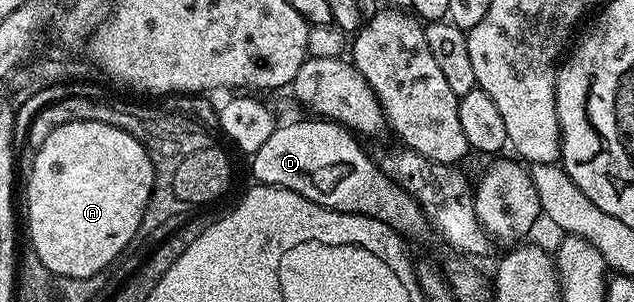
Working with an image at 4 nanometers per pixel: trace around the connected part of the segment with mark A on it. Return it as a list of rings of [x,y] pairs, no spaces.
[[[70,122],[58,126],[58,130],[54,130],[54,134],[50,134],[46,142],[42,142],[42,146],[31,159],[32,169],[28,172],[28,236],[32,239],[31,251],[42,262],[42,266],[46,266],[46,270],[59,276],[82,278],[87,281],[91,281],[92,276],[99,277],[103,268],[114,262],[118,254],[132,242],[138,230],[138,222],[142,222],[142,214],[146,210],[154,186],[154,169],[148,152],[142,146],[142,142],[138,142],[138,138],[126,134],[126,130],[118,126],[106,126],[102,122]]]

